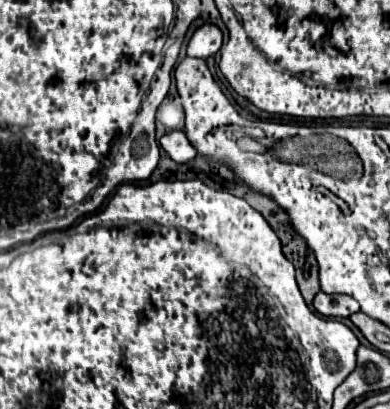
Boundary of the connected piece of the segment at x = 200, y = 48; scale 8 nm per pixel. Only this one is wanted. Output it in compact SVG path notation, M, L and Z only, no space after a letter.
M201 24L189 44L187 44L187 56L197 56L197 58L209 58L213 56L223 44L223 32L215 24Z

